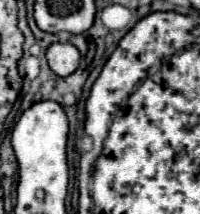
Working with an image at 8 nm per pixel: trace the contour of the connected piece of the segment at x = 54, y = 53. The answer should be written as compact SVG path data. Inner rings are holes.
M54 43L46 51L46 59L48 59L50 69L58 77L68 77L68 75L72 75L76 71L78 61L80 61L80 53L70 43Z

